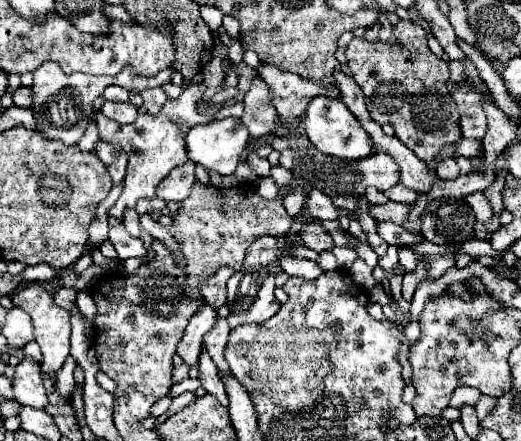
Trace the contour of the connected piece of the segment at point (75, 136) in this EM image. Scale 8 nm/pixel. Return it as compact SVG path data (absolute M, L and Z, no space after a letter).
M46 62L34 72L34 84L32 84L32 112L36 116L36 130L44 138L54 138L64 144L78 144L80 138L84 136L90 114L92 114L92 102L104 92L108 84L118 84L128 90L146 90L152 86L162 86L170 82L170 74L174 68L168 68L160 72L158 76L146 78L146 76L136 76L130 70L122 70L118 76L88 76L88 74L70 74L66 76L56 62Z

